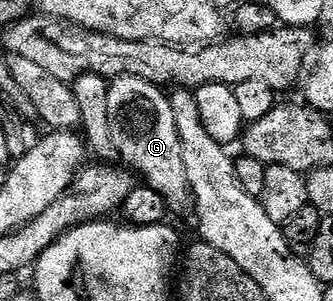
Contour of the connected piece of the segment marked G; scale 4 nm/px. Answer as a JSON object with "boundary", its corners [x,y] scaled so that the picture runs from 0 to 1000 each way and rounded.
{"boundary":[[[345,256],[327,269],[321,316],[321,395],[333,415],[333,462],[345,462],[345,488],[357,502],[363,535],[402,578],[423,575],[420,598],[450,615],[508,678],[511,698],[532,701],[574,668],[574,631],[562,595],[562,555],[550,542],[550,488],[538,462],[538,422],[526,415],[526,369],[514,369],[511,312],[480,282],[456,282],[414,256]]]}

